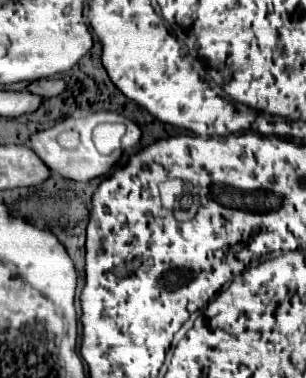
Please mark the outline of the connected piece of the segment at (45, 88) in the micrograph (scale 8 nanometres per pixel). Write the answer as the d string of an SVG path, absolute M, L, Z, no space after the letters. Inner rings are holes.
M48 78L48 80L36 80L36 82L30 82L26 86L28 92L36 94L36 96L44 96L44 98L52 98L52 96L58 96L66 90L66 84L64 80L56 80L56 78Z

